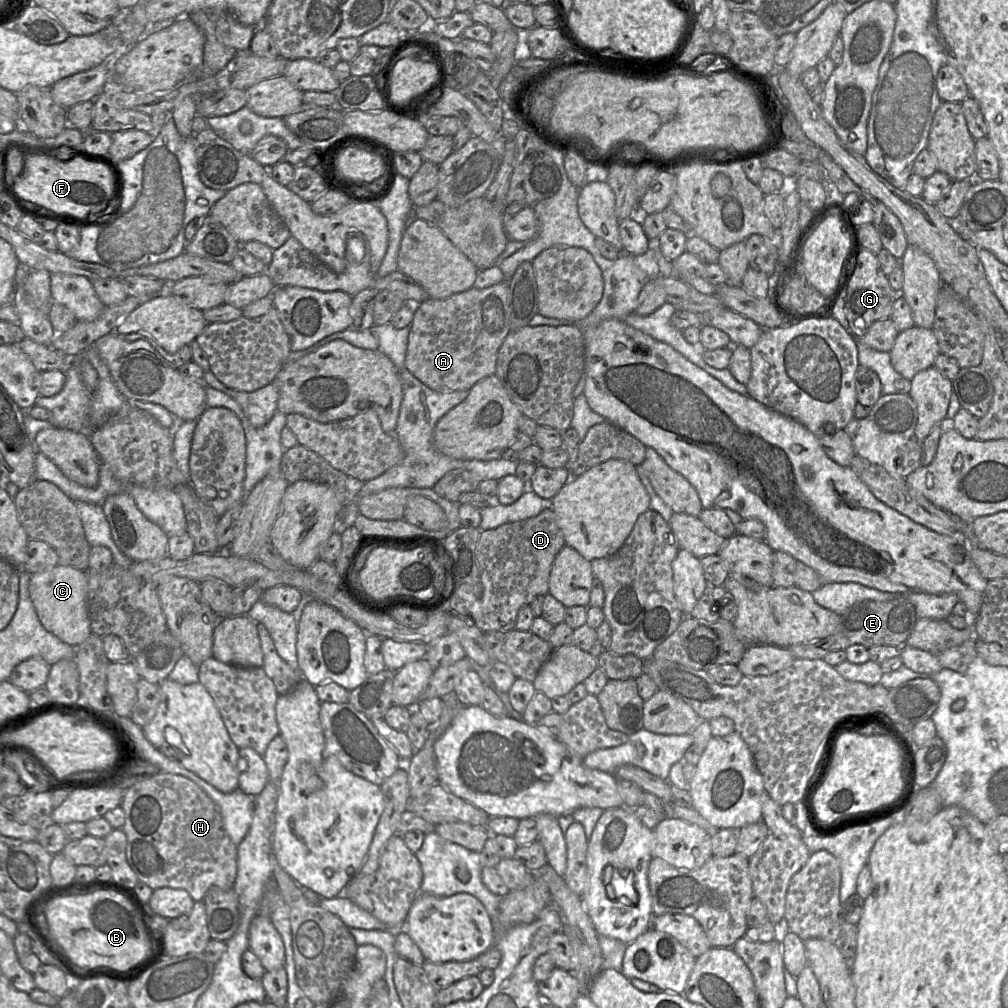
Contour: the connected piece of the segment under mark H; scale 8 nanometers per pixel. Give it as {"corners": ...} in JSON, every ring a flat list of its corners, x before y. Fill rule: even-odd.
{"corners":[[160,772,138,778,125,790,121,801,127,838,126,859,139,882,152,890,162,887,186,890,195,902,203,901,211,887,232,889,237,875,237,846,227,835,220,808,193,781,176,774]]}

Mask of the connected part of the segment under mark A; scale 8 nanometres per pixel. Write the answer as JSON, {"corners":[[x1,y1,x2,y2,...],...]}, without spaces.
{"corners":[[509,281,484,289,472,287,444,299,429,298,416,305,410,327,406,368,433,390,469,391,478,381,495,375,499,349,511,332]]}

